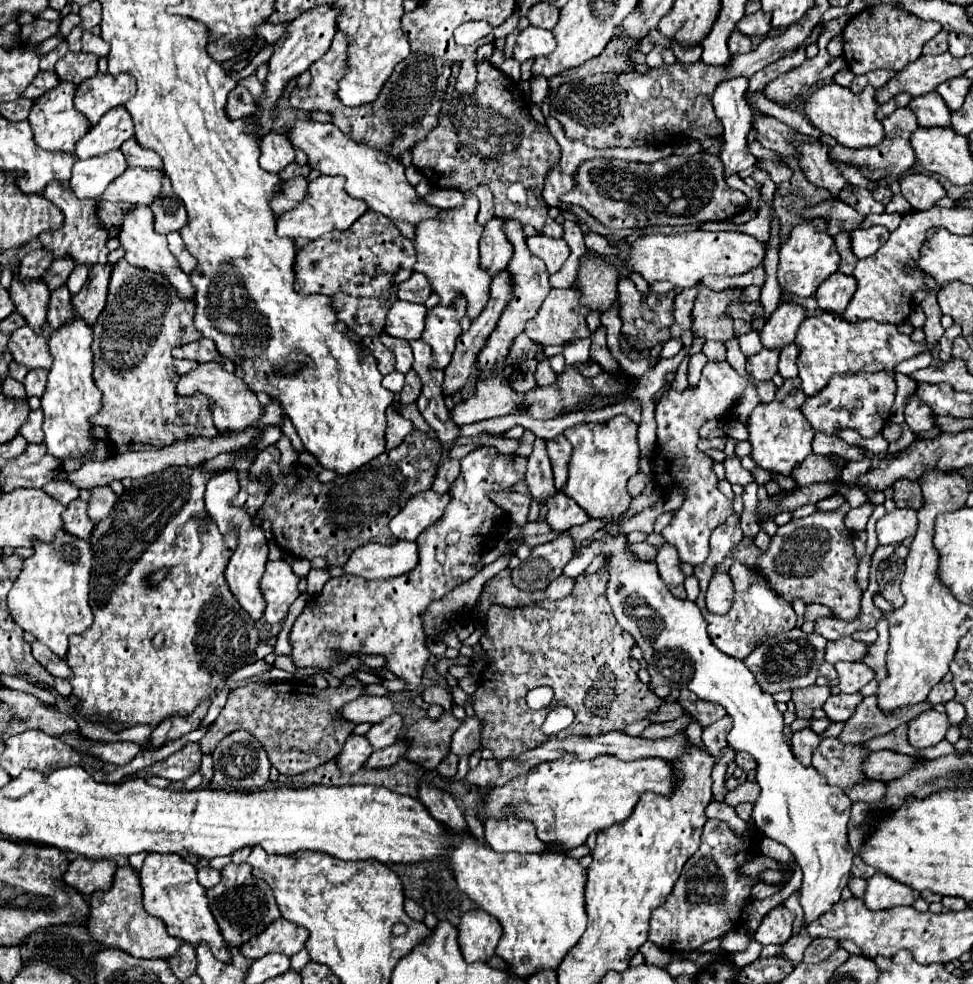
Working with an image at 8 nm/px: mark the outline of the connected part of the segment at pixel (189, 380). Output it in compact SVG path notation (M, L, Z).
M210 361L210 363L202 363L198 365L194 371L186 373L184 377L180 377L178 381L178 393L182 395L192 395L192 393L204 393L210 401L214 401L214 425L220 433L230 433L230 431L240 431L246 427L252 427L260 421L260 417L264 415L264 407L260 405L256 393L234 373L228 373L224 369L222 363Z

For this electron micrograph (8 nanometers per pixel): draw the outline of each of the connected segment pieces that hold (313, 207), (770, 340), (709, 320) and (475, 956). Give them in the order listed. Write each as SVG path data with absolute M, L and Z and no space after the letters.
M320 175L316 181L310 183L306 199L294 207L288 213L282 213L278 223L276 223L276 231L280 237L290 237L290 239L298 239L298 237L306 237L306 239L320 239L324 233L332 233L332 231L344 231L350 229L352 223L364 215L368 207L364 205L364 201L360 199L352 199L346 191L344 191L344 177L330 177L330 175Z
M780 303L778 309L766 321L760 339L768 349L786 347L794 341L798 325L806 319L806 309L798 303Z
M702 281L696 285L698 295L692 309L692 335L714 341L732 339L732 319L728 315L728 305L738 301L742 287L728 287L724 291L714 291Z
M482 909L464 913L458 931L460 949L468 963L488 961L496 953L496 945L502 937L500 921Z

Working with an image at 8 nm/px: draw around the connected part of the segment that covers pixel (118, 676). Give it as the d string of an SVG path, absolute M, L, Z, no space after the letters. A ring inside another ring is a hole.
M180 467L180 469L160 471L146 479L130 481L126 493L122 497L118 497L112 513L94 527L92 539L90 539L90 545L94 549L94 567L92 567L92 577L90 577L90 607L94 613L94 623L84 633L70 637L70 647L66 653L66 663L72 669L70 683L72 683L72 697L78 701L78 705L76 705L78 715L82 715L82 717L100 715L104 719L120 723L122 727L134 727L134 725L156 727L156 725L160 725L160 721L166 721L168 717L172 717L172 713L186 717L188 713L192 713L192 709L196 709L196 705L200 705L200 701L210 699L214 695L216 687L222 681L226 681L240 665L250 665L256 661L256 647L260 643L256 623L252 621L252 617L248 617L248 613L244 613L244 609L240 609L240 603L236 601L236 597L232 597L228 583L224 581L224 569L236 549L236 535L234 533L222 535L214 523L204 523L204 517L206 517L204 487L206 487L208 479L210 479L210 473ZM160 567L172 567L172 569L168 571L164 581L150 587L144 579L150 571L156 571ZM160 631L164 633L164 645L160 649L156 649L152 645L152 639Z

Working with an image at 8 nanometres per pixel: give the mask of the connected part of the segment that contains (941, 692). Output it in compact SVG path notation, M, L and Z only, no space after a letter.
M944 681L936 683L936 685L932 687L930 695L928 695L928 701L932 701L934 705L936 705L936 703L946 703L946 701L950 701L950 699L954 699L954 687L952 687L950 683L944 683Z

